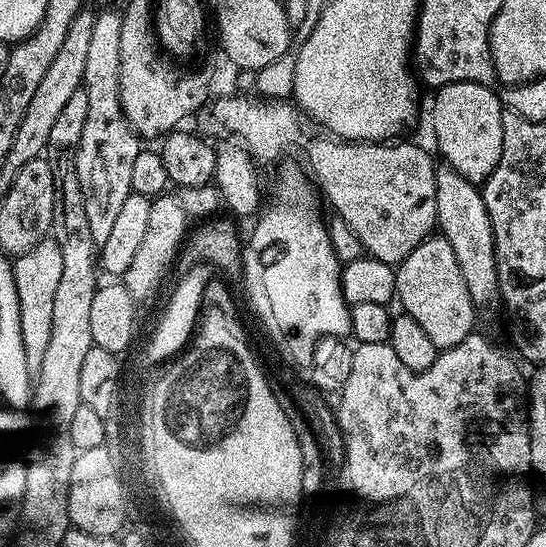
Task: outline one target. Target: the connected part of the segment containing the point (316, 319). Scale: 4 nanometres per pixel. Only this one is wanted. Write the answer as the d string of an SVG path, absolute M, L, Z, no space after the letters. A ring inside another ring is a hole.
M284 164L279 178L275 181L275 206L256 223L250 230L250 237L283 237L283 245L287 245L287 257L283 261L275 261L271 269L267 269L267 293L271 293L271 309L275 309L275 317L279 317L279 325L283 325L283 333L287 333L287 342L282 346L286 352L291 352L295 361L300 361L303 367L310 366L315 355L315 346L324 337L346 338L351 331L351 311L346 299L343 298L343 279L341 262L333 251L333 243L327 238L327 221L319 218L315 208L321 205L321 197L310 176L302 168Z

